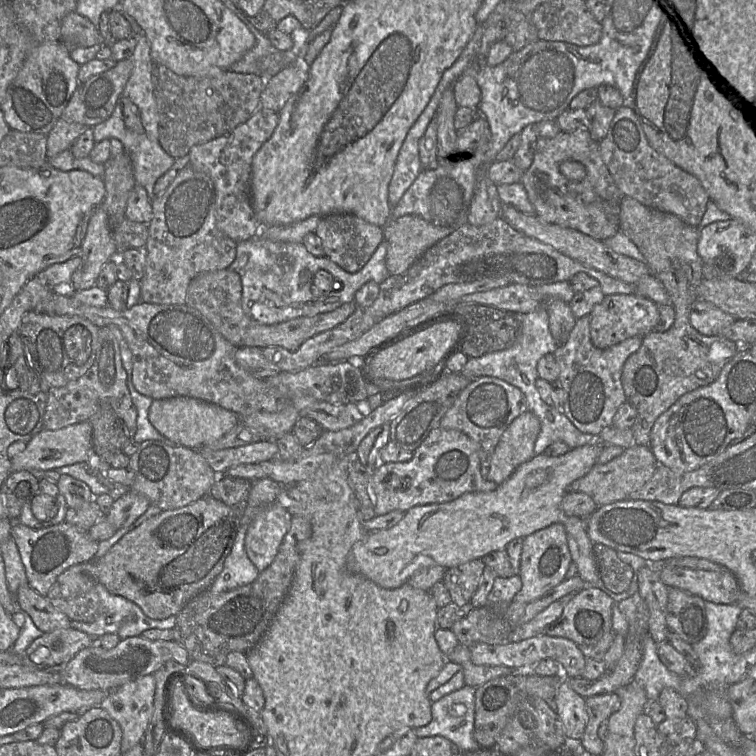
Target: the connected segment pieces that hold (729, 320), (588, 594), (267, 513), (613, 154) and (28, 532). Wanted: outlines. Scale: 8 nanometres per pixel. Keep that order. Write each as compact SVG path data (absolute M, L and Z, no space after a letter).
M696 300L690 313L692 327L706 336L720 335L735 321L733 316L704 300Z
M586 586L571 598L560 617L545 628L543 635L567 638L577 645L596 644L612 631L612 608L615 605L617 603L598 587Z
M280 501L260 509L248 527L245 551L261 573L268 568L289 531L292 515Z
M623 105L615 112L608 133L599 143L600 155L624 196L679 217L698 227L710 200L700 181L654 150L634 110Z
M17 520L13 523L11 537L19 550L28 584L42 596L47 596L57 577L64 570L95 559L99 548L99 543L92 540L88 532L84 532L66 521L54 526L34 529Z

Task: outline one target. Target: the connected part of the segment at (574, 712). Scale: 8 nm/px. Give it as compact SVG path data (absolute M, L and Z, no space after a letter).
M563 677L560 682L554 699L554 710L563 723L566 737L581 740L589 721L586 699L570 687L568 679Z

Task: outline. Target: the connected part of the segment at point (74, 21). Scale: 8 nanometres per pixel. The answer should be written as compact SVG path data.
M75 11L62 18L60 32L61 41L69 47L92 47L105 44L99 28Z

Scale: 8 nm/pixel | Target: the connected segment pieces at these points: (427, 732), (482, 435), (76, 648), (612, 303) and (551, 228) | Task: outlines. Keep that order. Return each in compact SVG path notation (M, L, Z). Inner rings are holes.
M465 685L435 701L431 705L432 719L429 724L414 729L418 738L441 736L451 741L458 751L477 751L481 747L474 738L476 688Z
M484 376L471 380L458 395L439 428L459 430L474 442L480 460L480 473L488 479L491 458L499 439L512 421L525 411L527 400L519 388L499 378Z
M75 628L56 629L35 639L22 656L22 664L59 673L82 649L93 644L93 637Z
M614 294L605 296L593 307L589 316L592 344L596 348L606 349L635 336L643 337L655 330L659 322L659 306L638 294Z
M502 203L501 217L514 230L530 238L552 246L557 251L580 262L586 267L596 269L626 283L635 284L640 278L651 274L649 266L645 261L639 261L618 254L607 247L603 241L595 240L579 231L562 227L556 224L546 223L537 217L536 214L525 214L511 205Z

